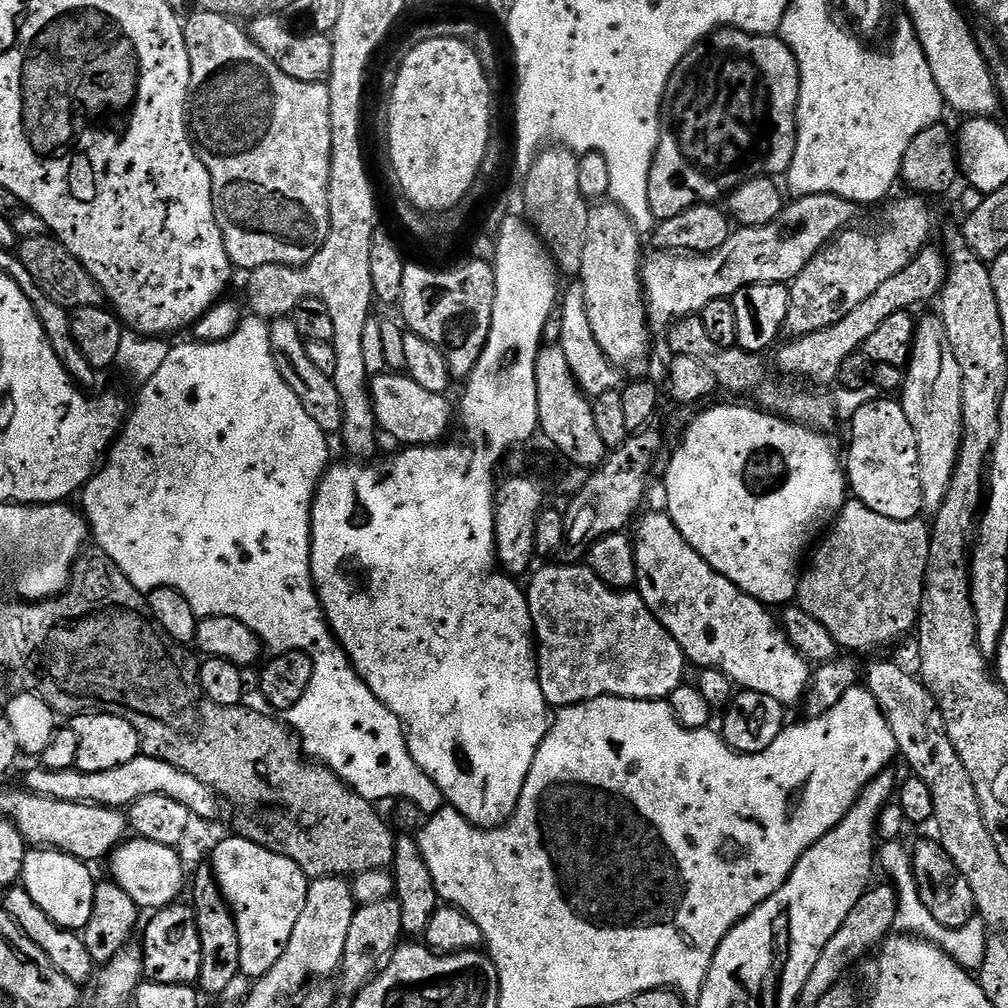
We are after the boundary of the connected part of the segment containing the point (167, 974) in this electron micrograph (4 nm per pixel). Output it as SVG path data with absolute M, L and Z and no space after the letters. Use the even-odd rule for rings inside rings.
M185 902L169 904L155 913L156 916L148 924L148 933L144 936L142 951L144 959L144 975L149 981L157 984L186 984L195 985L200 980L202 970L206 967L206 940L202 935L202 924L198 912Z

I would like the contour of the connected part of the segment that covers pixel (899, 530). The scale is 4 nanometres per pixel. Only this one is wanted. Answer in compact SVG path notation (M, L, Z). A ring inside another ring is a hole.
M855 498L845 503L844 509L834 521L834 527L827 533L828 541L821 546L816 556L812 574L806 578L806 592L808 588L808 596L812 599L810 612L832 633L841 649L880 648L883 644L894 643L899 636L917 627L926 604L925 591L932 559L932 533L929 525L924 525L924 520L920 518L883 516L883 511L872 508L867 508Z

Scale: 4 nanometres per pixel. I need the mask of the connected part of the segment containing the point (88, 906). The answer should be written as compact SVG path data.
M51 846L32 850L24 858L24 875L22 887L28 892L30 898L36 896L34 903L53 921L66 930L84 930L94 920L96 911L96 889L98 881L92 877L87 863L79 856L73 856L59 848Z

